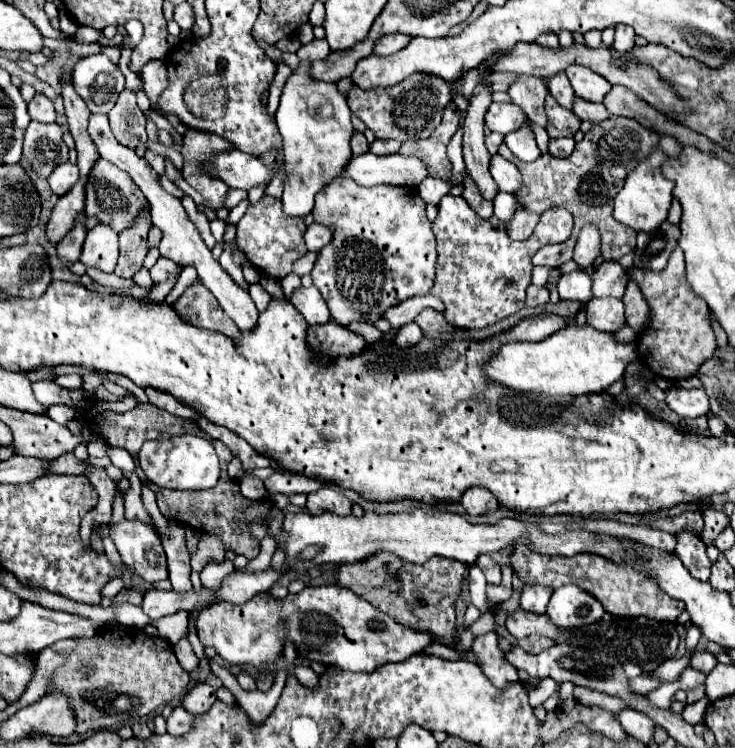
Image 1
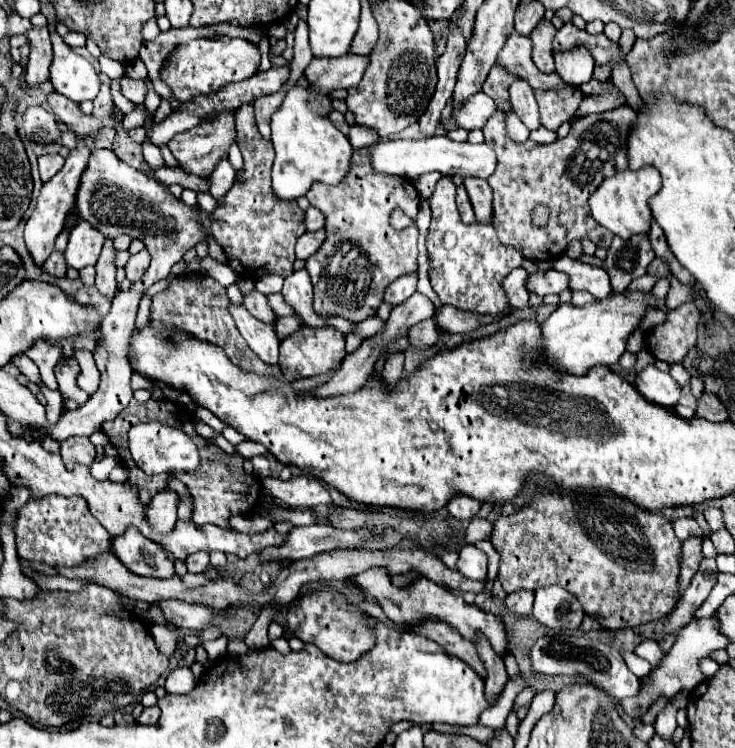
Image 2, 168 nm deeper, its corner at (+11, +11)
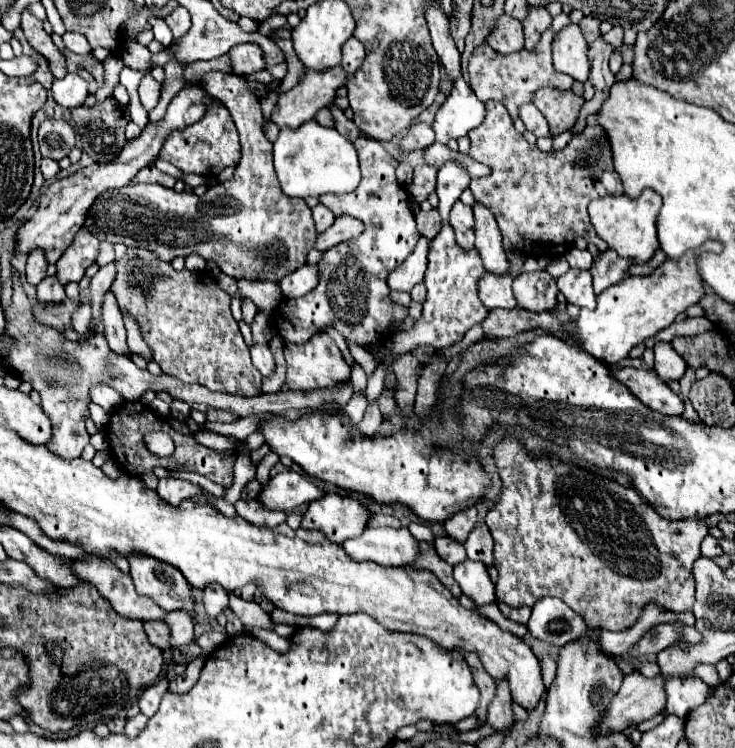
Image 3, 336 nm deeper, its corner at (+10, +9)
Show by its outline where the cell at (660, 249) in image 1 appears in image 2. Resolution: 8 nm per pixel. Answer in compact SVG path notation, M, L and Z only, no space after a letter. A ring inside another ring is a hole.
M633 236L631 240L613 238L613 244L603 260L603 268L611 278L611 288L623 292L635 278L647 272L647 266L655 258L647 236Z

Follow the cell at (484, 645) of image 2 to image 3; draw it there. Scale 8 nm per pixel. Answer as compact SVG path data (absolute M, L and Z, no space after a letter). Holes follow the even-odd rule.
M500 680L498 686L496 686L496 696L494 700L490 702L488 706L488 714L486 714L486 722L492 724L498 732L506 730L508 726L514 724L514 718L512 718L512 696L510 696L510 686L508 682Z

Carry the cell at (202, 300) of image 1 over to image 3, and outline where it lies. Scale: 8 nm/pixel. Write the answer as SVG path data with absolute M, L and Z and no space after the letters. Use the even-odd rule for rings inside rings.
M130 248L122 260L116 260L116 268L118 274L110 290L118 298L120 311L128 312L138 320L142 338L150 346L154 360L164 374L176 376L188 384L202 384L214 392L228 392L238 396L262 394L260 388L264 376L250 362L250 350L240 334L238 322L230 312L230 294L226 294L212 276L205 272L196 273L189 270L176 272L170 264L158 262L154 254L142 248Z

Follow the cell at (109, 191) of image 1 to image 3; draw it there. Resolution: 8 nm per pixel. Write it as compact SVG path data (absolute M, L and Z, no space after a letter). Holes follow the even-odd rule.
M208 72L202 86L214 98L222 98L240 134L242 158L232 180L210 186L204 196L196 196L194 192L178 194L160 184L112 188L94 200L84 226L98 240L146 248L164 262L172 262L176 256L198 254L204 260L214 260L228 276L280 282L284 276L302 268L306 254L314 248L318 232L312 212L302 198L282 194L272 166L272 144L262 132L260 100L246 90L246 80L226 72ZM170 236L188 236L188 246L172 246L168 242Z

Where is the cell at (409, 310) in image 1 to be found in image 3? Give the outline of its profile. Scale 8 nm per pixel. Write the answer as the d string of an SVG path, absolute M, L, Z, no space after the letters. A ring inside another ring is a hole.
M420 238L414 252L402 262L388 278L388 286L394 292L410 292L418 282L422 282L426 272L428 256L428 238Z

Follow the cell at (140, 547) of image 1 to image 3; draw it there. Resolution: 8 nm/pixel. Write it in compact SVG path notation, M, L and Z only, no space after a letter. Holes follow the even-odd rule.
M130 554L130 574L138 594L146 594L158 602L158 606L166 610L188 610L194 606L190 596L190 586L186 578L182 578L180 570L168 566L162 560L150 558L146 554Z

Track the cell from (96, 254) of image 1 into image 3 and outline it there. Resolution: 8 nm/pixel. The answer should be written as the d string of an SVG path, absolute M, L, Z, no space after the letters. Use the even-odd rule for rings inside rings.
M80 228L72 244L66 248L66 252L56 262L56 276L62 284L78 282L82 280L86 268L96 262L98 258L98 238L90 234L86 228Z

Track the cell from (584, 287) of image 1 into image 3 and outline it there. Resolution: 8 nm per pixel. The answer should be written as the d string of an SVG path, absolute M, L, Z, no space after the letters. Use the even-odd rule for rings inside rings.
M546 270L520 274L514 280L512 288L518 300L518 306L524 310L546 312L556 306L556 296L558 296L556 278L550 276Z

